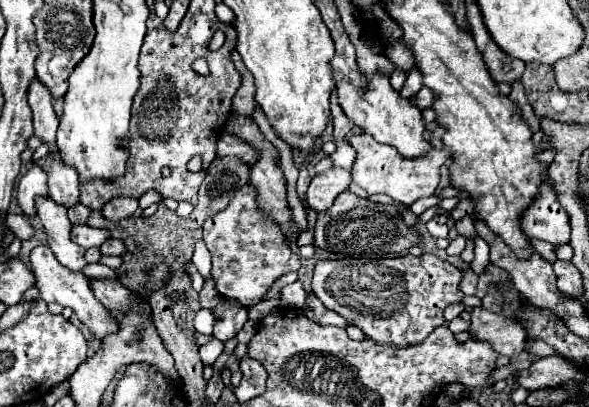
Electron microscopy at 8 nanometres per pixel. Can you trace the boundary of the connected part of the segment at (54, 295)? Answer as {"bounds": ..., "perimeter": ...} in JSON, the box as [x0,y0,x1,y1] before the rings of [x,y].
{"bounds":[30,245,118,339],"perimeter":[[[50,245],[34,247],[32,253],[30,253],[30,263],[32,263],[32,271],[36,275],[36,287],[40,291],[42,301],[60,303],[62,307],[72,307],[76,317],[94,333],[96,339],[104,339],[106,335],[112,335],[114,331],[118,331],[118,323],[114,321],[110,311],[106,307],[102,307],[102,303],[98,303],[98,299],[94,299],[94,293],[90,291],[88,277],[62,267],[58,263],[58,259],[54,259],[54,253],[50,251]]]}

